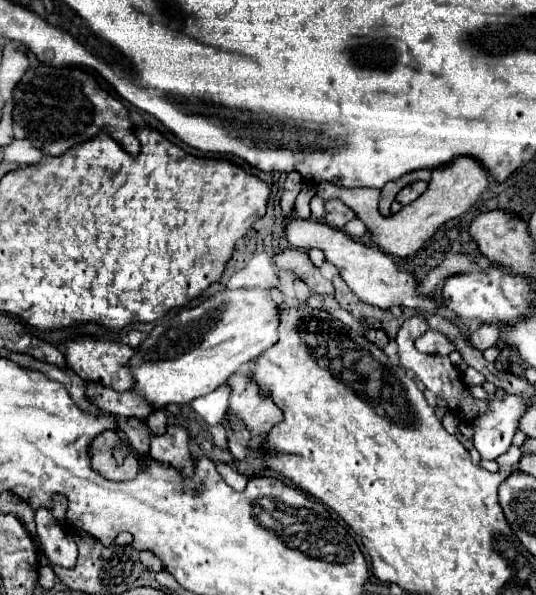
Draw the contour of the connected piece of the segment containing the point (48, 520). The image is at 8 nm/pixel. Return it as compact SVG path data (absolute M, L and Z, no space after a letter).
M38 508L34 522L47 559L64 568L74 567L78 557L77 544L66 528L50 514L50 510Z

